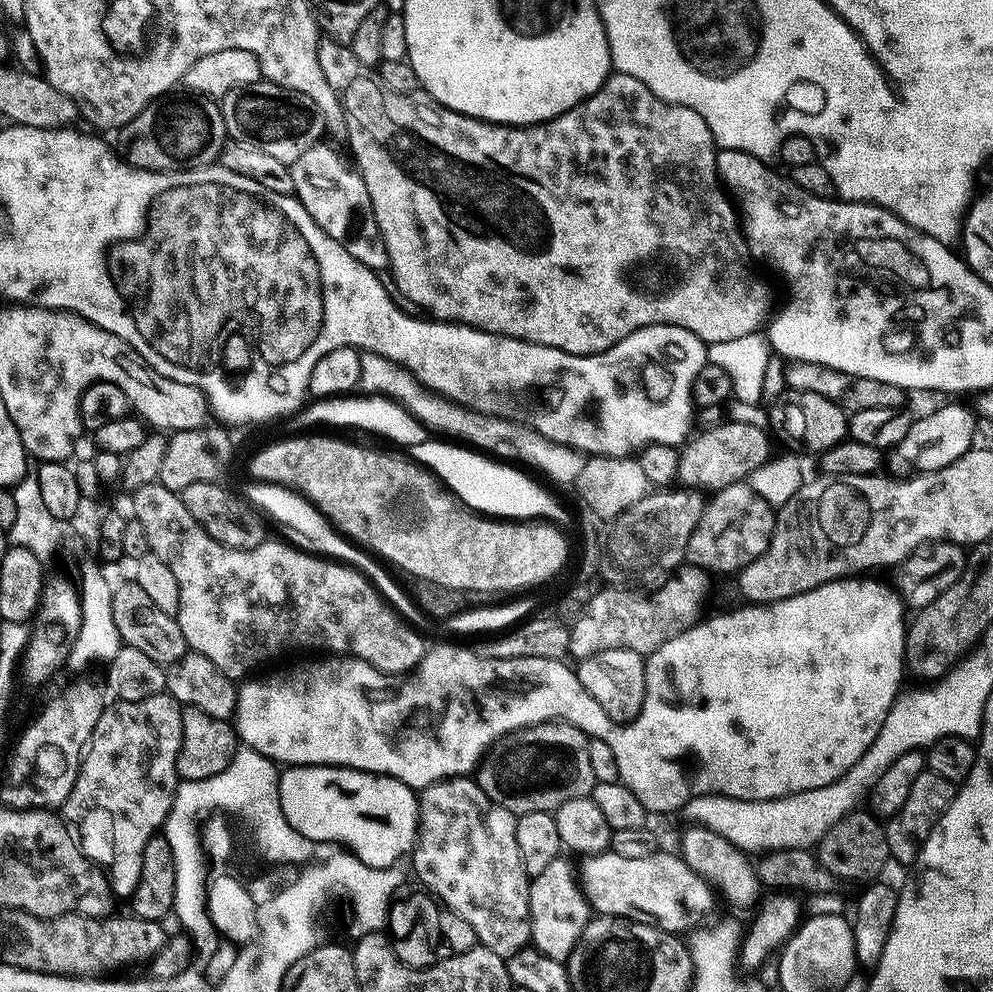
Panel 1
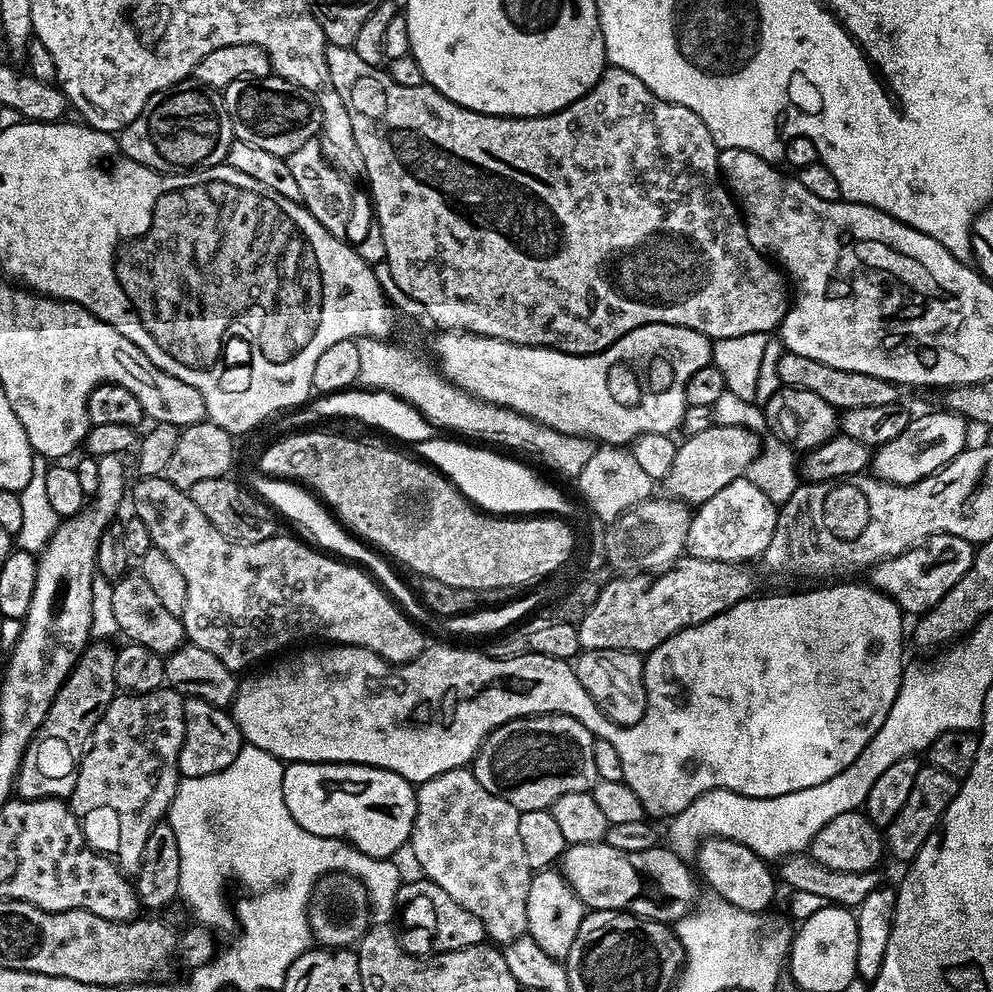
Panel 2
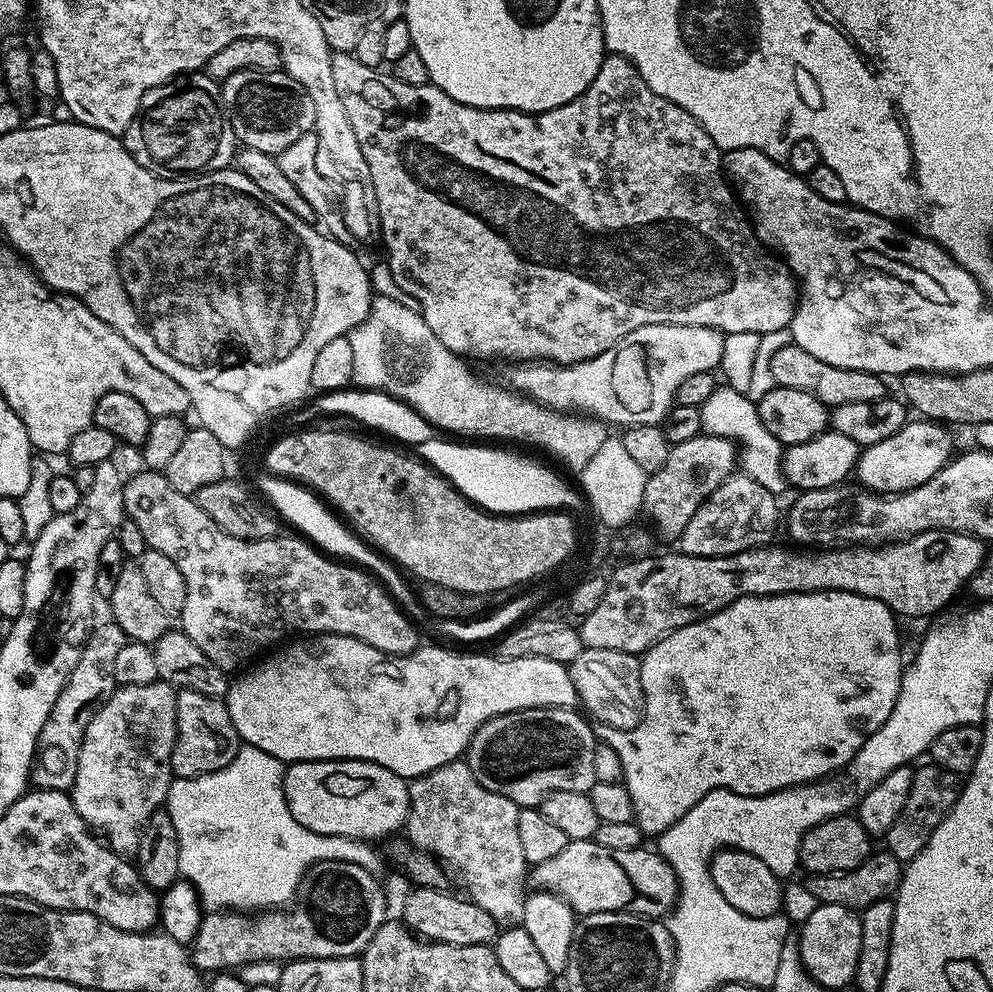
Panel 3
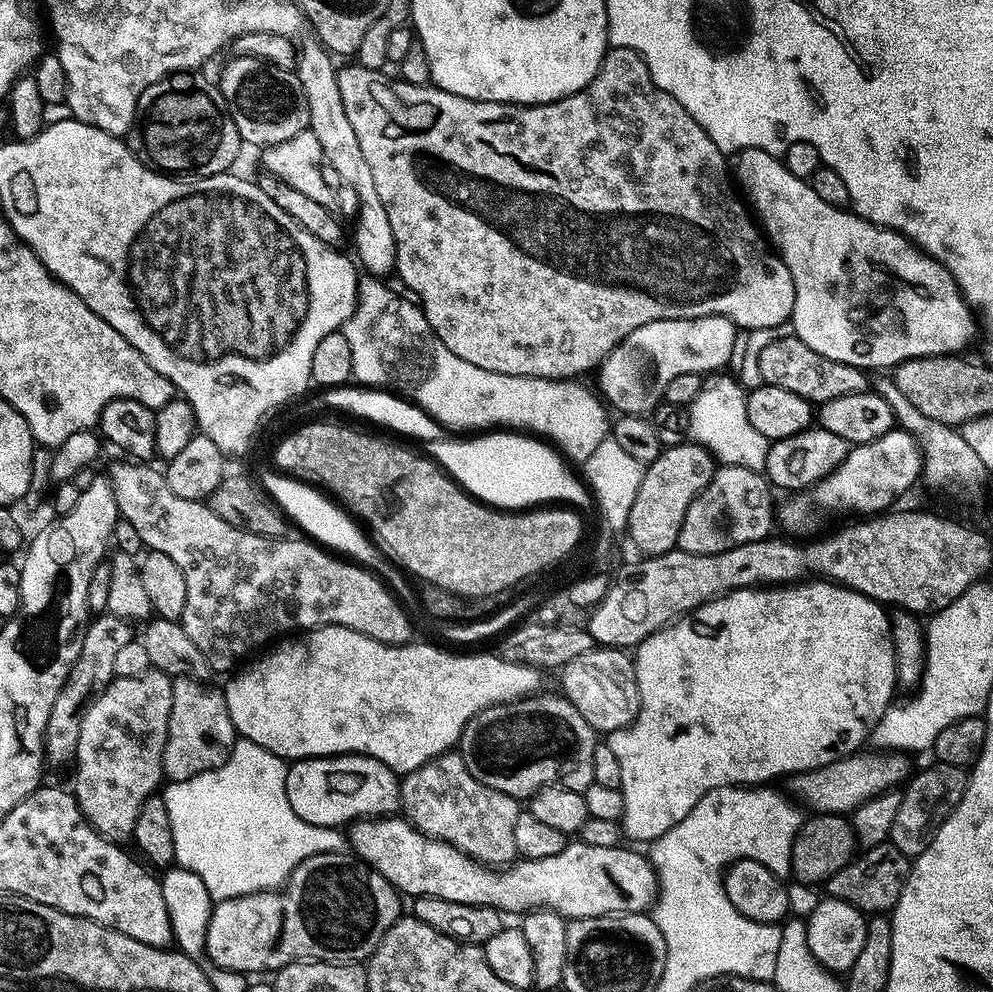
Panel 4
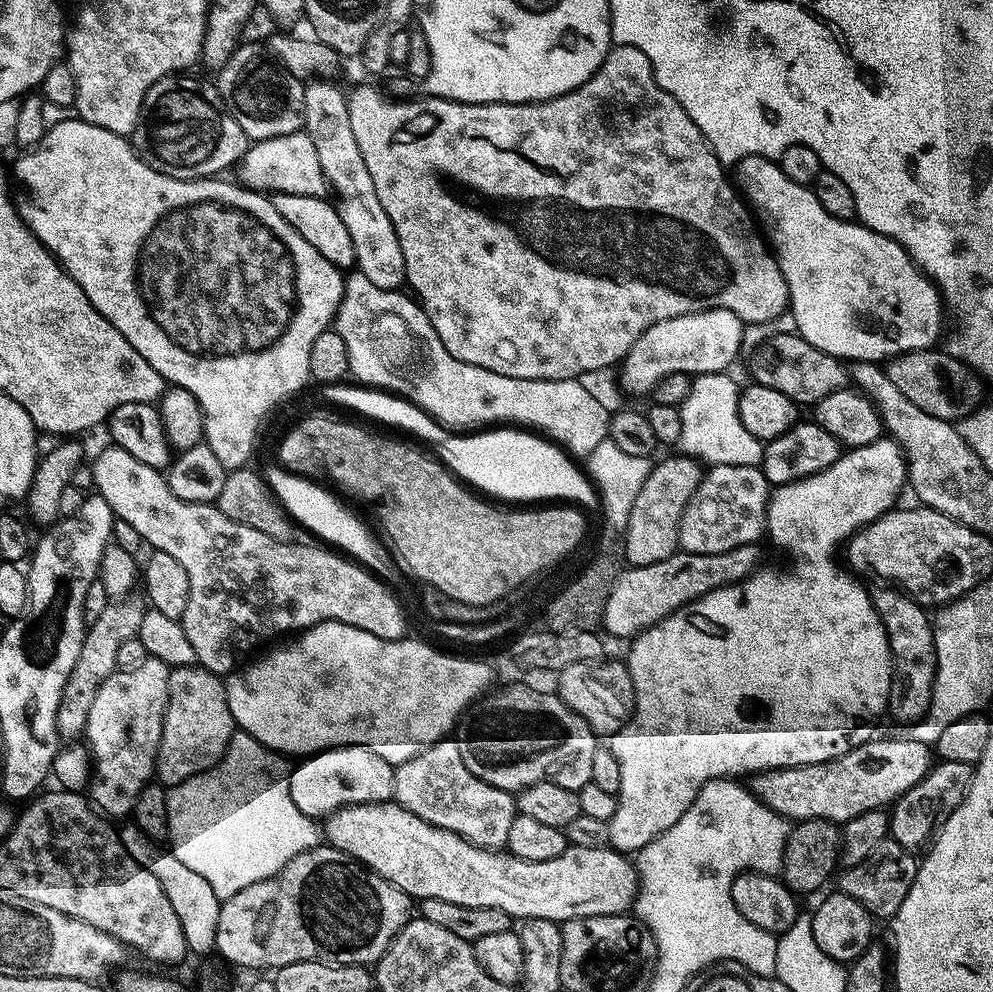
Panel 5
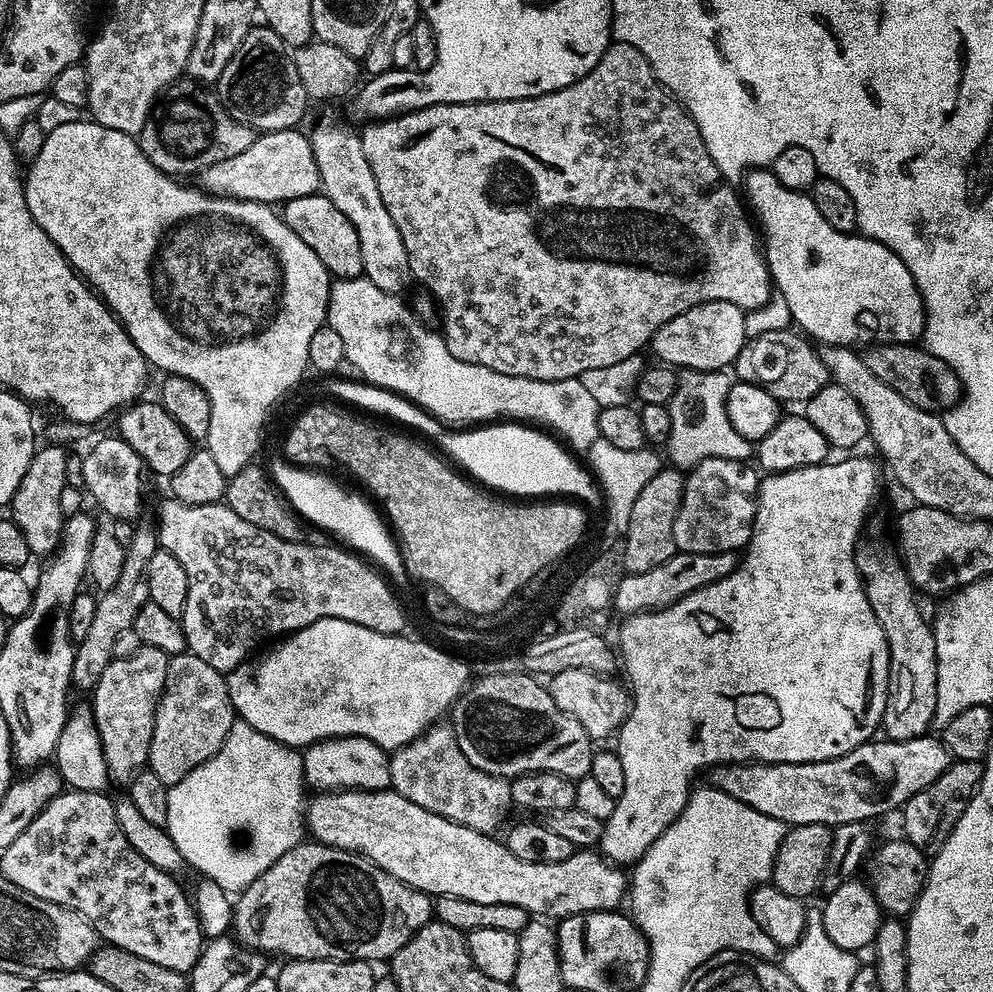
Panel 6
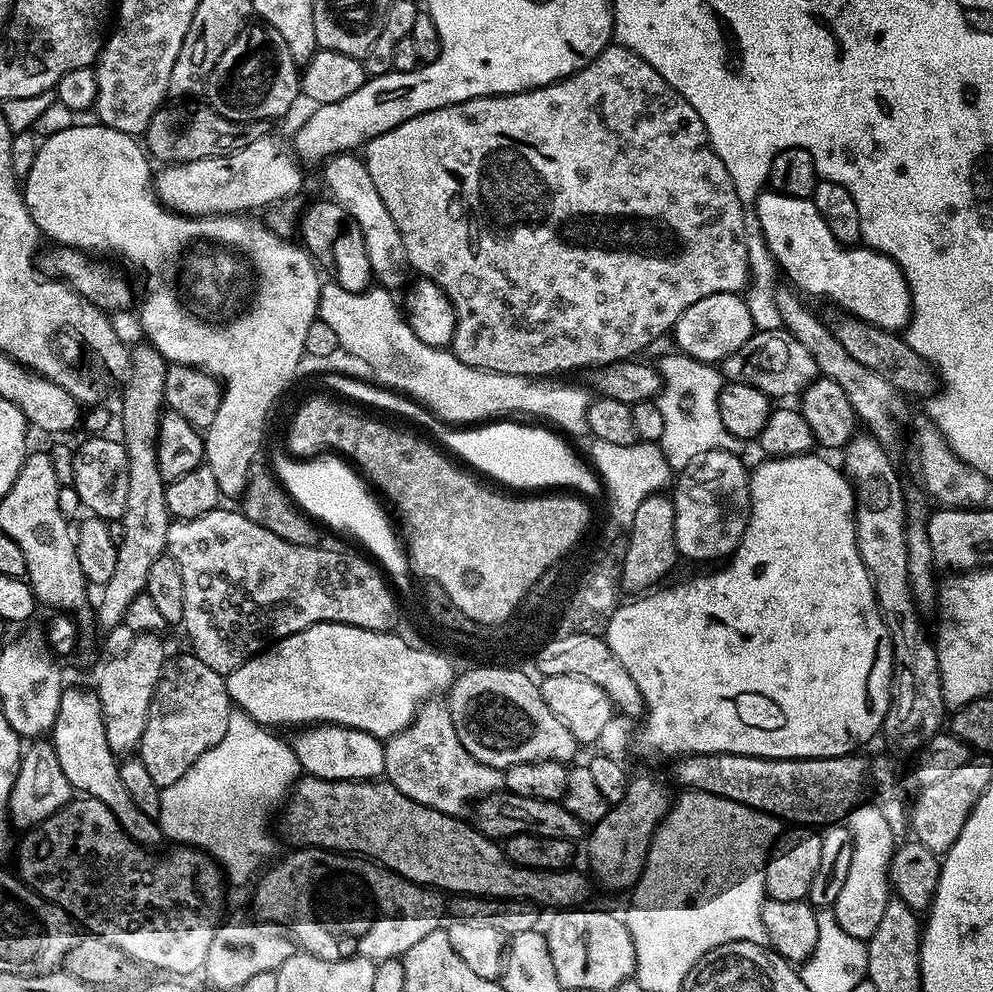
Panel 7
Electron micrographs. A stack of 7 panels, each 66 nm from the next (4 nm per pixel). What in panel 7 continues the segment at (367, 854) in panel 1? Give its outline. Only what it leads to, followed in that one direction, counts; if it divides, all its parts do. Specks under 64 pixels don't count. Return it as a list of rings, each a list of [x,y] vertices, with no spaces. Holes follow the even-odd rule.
[[[340,724],[305,727],[291,741],[301,769],[323,780],[375,780],[384,776],[384,745],[381,737],[362,730],[343,728]]]

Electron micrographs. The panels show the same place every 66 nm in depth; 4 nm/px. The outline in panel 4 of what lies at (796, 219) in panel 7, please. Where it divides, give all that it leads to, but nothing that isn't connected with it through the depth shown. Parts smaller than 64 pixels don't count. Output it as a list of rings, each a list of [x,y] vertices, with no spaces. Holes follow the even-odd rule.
[[[743,148],[740,152],[731,153],[730,172],[738,188],[738,183],[740,183],[741,189],[739,188],[739,191],[746,197],[747,203],[750,205],[767,243],[775,249],[780,259],[784,261],[785,266],[790,270],[790,278],[794,278],[794,310],[792,311],[791,322],[795,336],[802,342],[806,342],[806,346],[810,346],[810,350],[818,350],[818,354],[822,354],[834,362],[846,362],[850,366],[858,366],[865,370],[873,370],[872,368],[880,368],[876,370],[892,370],[895,369],[896,365],[906,362],[910,358],[954,356],[963,353],[965,351],[963,348],[975,336],[977,339],[977,317],[972,309],[968,307],[963,296],[960,295],[960,288],[954,282],[954,278],[944,269],[943,264],[939,264],[932,256],[926,255],[922,249],[917,248],[903,234],[895,232],[892,228],[883,228],[881,224],[871,224],[869,220],[863,220],[861,216],[856,215],[855,212],[847,207],[835,208],[828,202],[823,201],[814,192],[808,180],[803,180],[794,174],[790,174],[790,170],[786,170],[783,159],[780,156],[771,156],[769,152]]]

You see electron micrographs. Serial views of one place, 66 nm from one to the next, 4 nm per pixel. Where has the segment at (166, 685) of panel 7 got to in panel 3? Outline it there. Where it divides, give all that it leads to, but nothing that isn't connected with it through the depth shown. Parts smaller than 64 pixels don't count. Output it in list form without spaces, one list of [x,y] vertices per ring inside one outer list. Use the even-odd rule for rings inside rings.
[[[181,688],[177,691],[176,745],[172,751],[173,777],[189,780],[195,776],[205,776],[222,770],[230,766],[230,762],[234,762],[241,747],[240,735],[230,718],[227,703],[223,699],[198,694],[198,690]]]

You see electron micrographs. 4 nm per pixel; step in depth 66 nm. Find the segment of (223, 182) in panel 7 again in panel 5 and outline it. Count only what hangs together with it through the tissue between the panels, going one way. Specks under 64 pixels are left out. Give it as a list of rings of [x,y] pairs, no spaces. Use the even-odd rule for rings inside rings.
[[[307,132],[282,134],[278,138],[257,140],[241,158],[238,171],[239,183],[254,192],[265,194],[306,194],[307,196],[327,197],[330,185],[324,176],[322,162],[318,162],[318,150]]]

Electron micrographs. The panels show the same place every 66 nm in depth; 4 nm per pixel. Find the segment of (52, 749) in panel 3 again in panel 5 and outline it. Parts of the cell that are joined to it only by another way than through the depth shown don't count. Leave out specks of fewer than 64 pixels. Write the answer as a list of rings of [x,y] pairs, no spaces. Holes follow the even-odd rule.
[[[129,594],[122,600],[109,603],[108,608],[102,610],[102,615],[93,624],[87,625],[82,650],[78,650],[78,662],[74,662],[74,670],[70,670],[70,678],[66,678],[66,686],[58,702],[56,729],[61,741],[74,742],[83,737],[90,706],[94,703],[102,682],[106,682],[106,678],[110,678],[110,674],[117,671],[118,650],[122,642],[130,642],[139,637],[145,610],[145,597]]]

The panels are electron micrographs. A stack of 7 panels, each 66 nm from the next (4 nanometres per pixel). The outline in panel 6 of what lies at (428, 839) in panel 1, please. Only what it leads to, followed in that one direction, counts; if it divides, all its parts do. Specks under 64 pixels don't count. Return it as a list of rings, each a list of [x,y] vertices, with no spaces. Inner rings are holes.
[[[437,722],[417,740],[395,749],[388,765],[391,787],[395,792],[410,798],[414,806],[422,806],[422,810],[430,810],[442,818],[470,826],[470,830],[495,833],[508,808],[513,807],[511,783],[503,776],[492,776],[470,766],[447,723]]]

